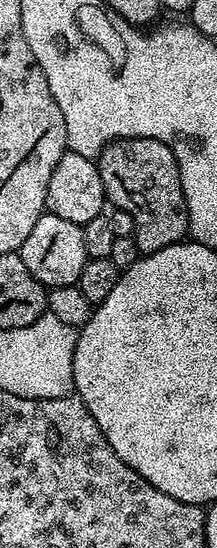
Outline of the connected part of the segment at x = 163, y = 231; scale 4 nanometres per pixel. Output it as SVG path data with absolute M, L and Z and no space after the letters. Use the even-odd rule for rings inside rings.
M119 138L101 152L98 159L104 197L115 209L130 212L134 216L136 233L134 235L141 255L158 252L175 242L185 241L188 234L188 205L182 192L178 164L174 152L153 138Z

